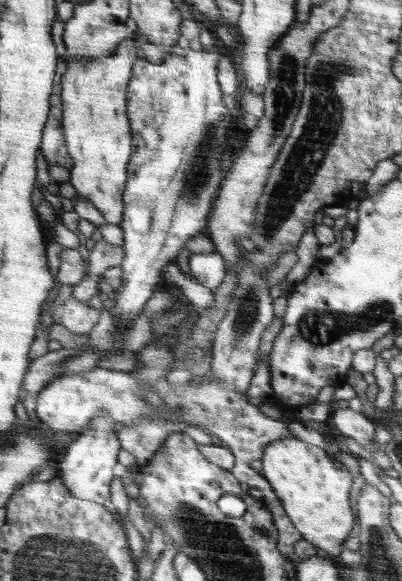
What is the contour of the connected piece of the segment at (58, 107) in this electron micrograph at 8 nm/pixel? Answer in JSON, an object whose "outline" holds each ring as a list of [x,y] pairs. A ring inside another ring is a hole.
{"outline":[[[61,90],[52,95],[51,115],[44,128],[43,147],[41,148],[48,165],[60,165],[71,171],[72,157],[66,149],[66,134],[63,130],[64,101]]]}

